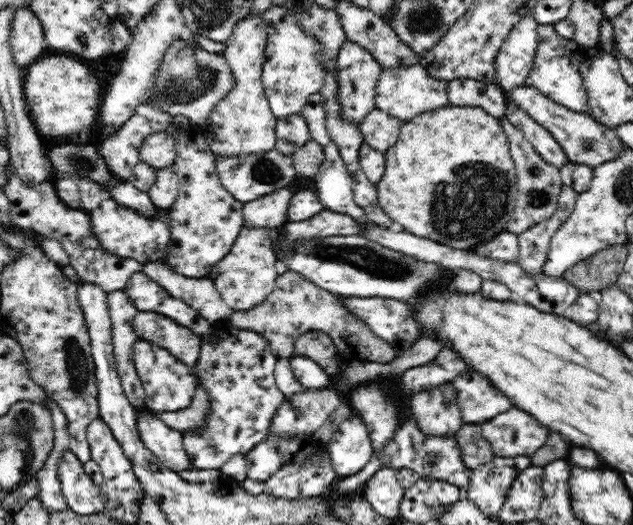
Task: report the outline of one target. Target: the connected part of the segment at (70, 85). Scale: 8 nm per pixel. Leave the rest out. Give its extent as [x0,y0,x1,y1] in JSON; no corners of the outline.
[24,54,100,139]

